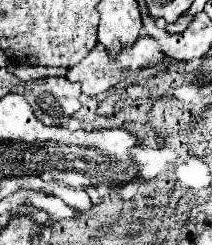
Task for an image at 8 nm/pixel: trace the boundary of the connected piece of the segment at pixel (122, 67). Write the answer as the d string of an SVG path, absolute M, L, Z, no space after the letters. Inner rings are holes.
M138 37L128 49L120 49L120 53L116 57L112 57L112 53L108 53L108 49L102 49L102 51L92 49L92 53L88 53L88 57L80 65L76 65L74 69L68 71L68 79L78 81L82 85L84 95L100 95L102 91L106 91L108 87L112 87L120 79L124 79L130 71L158 63L162 59L162 55L164 53L156 41L152 41L150 37Z

